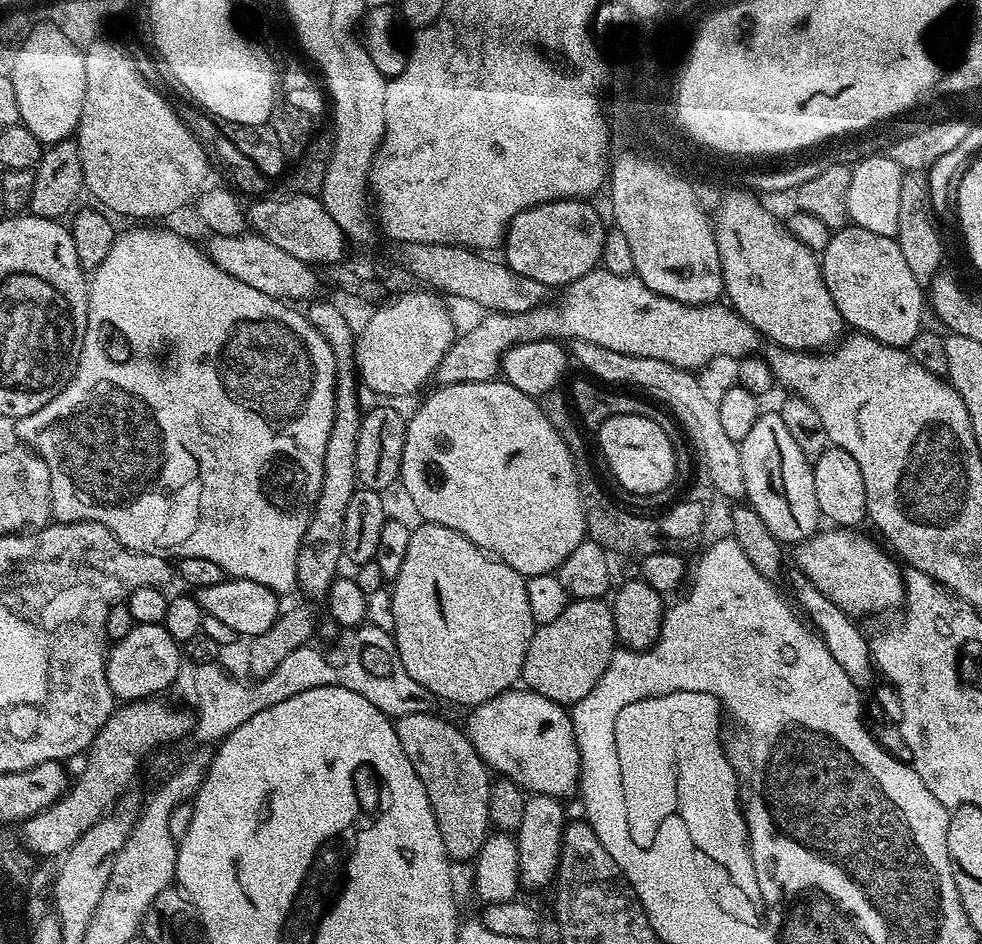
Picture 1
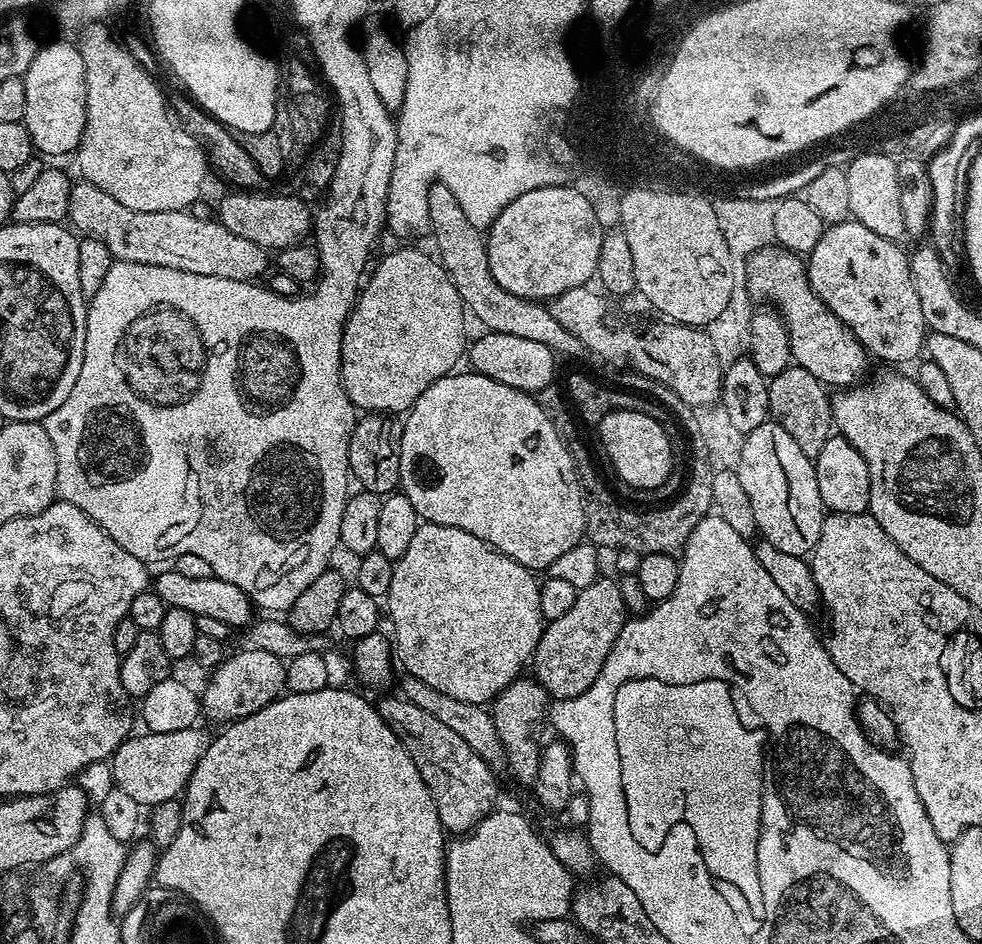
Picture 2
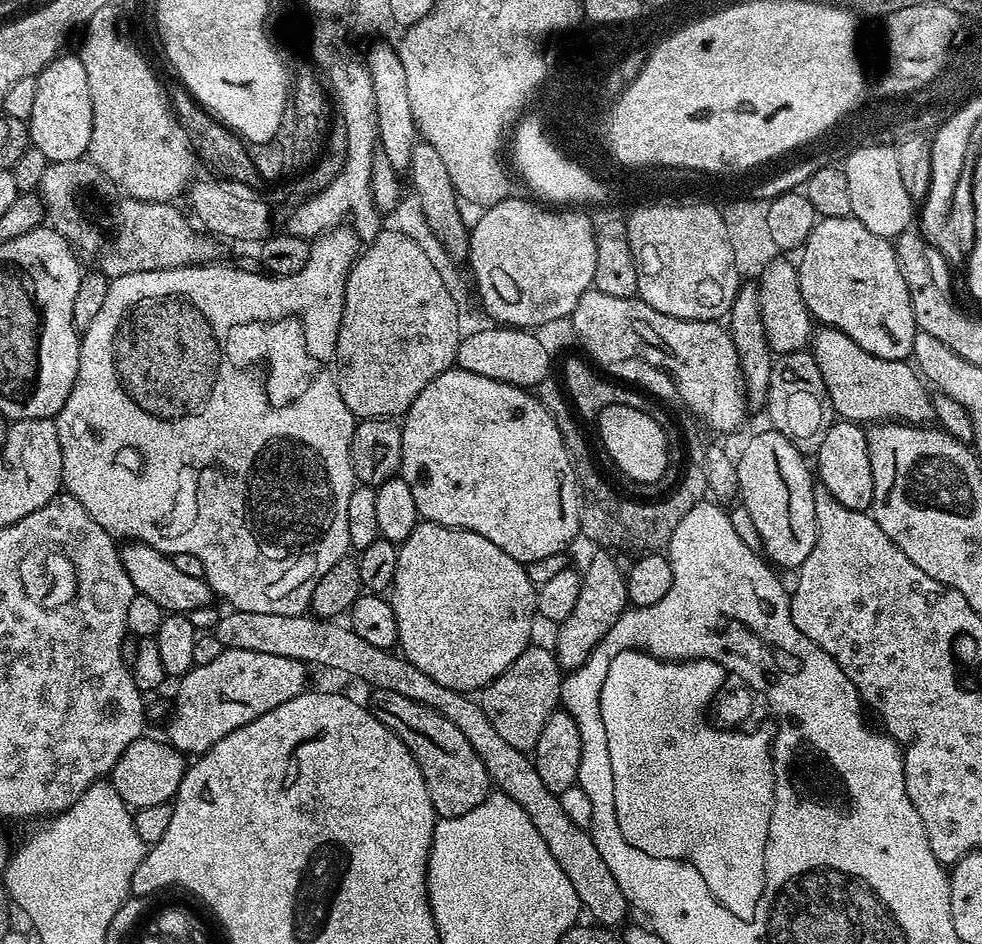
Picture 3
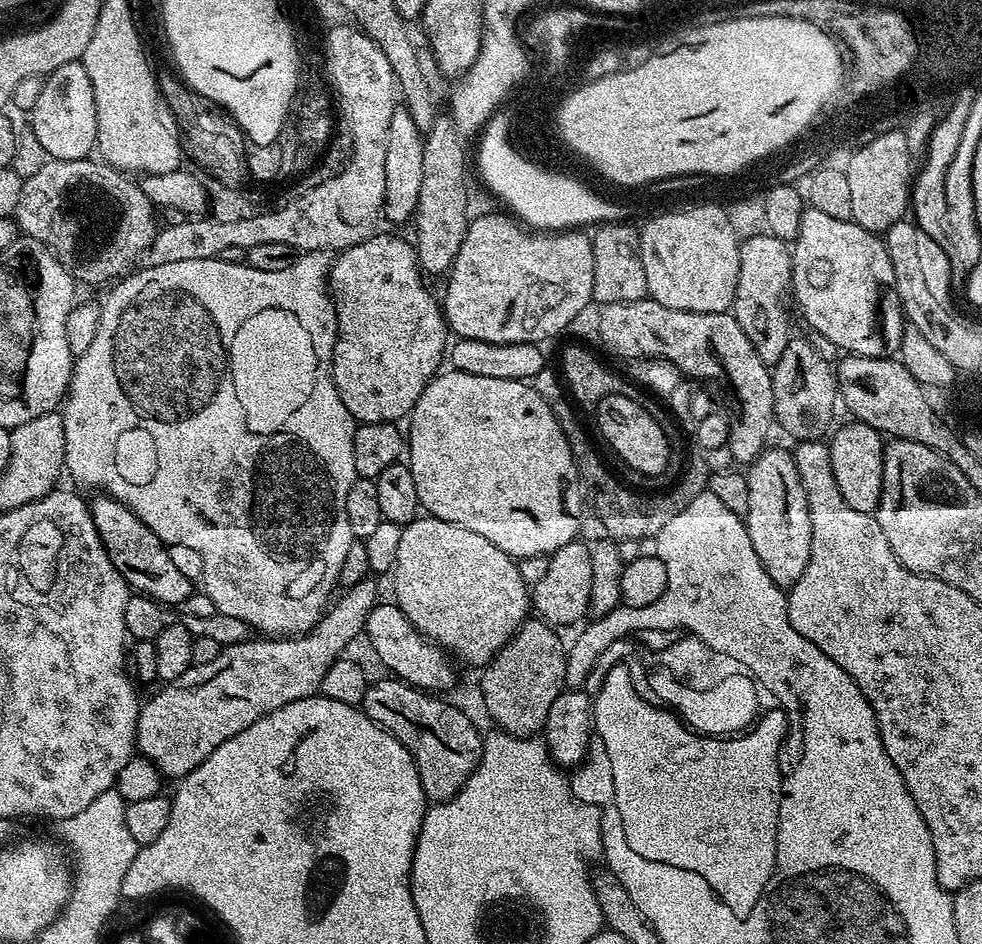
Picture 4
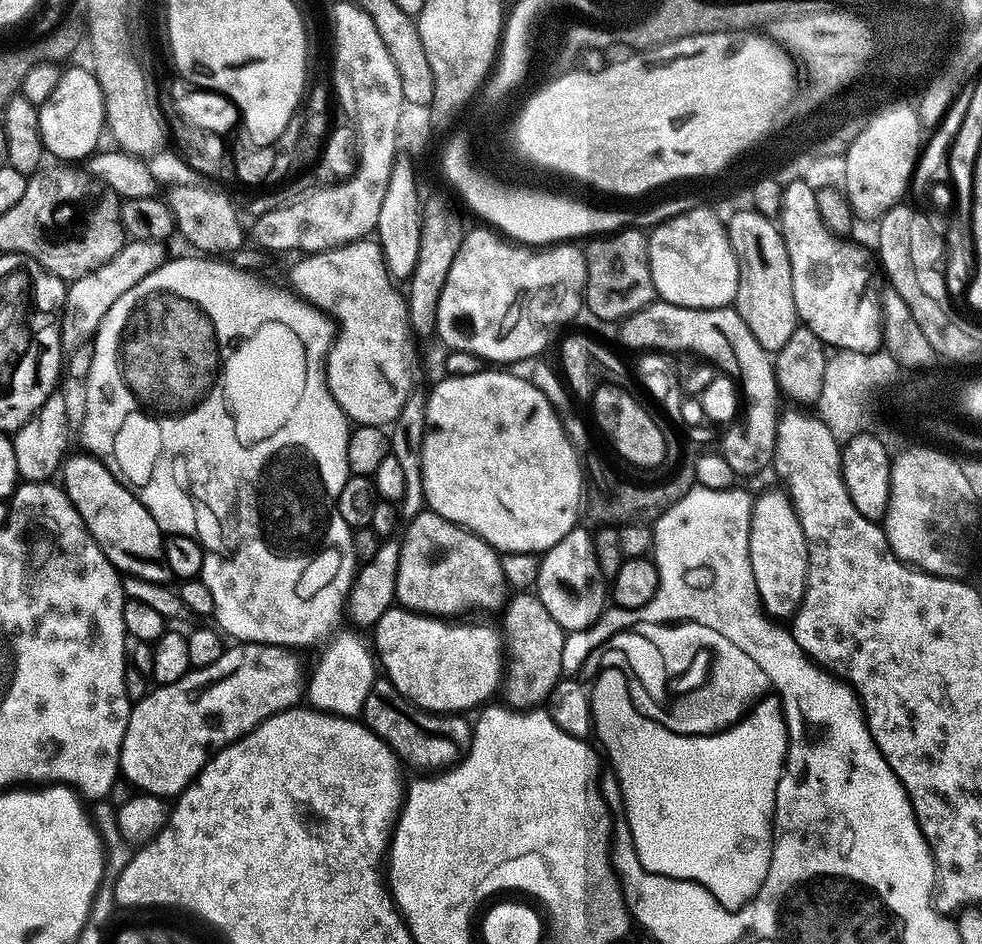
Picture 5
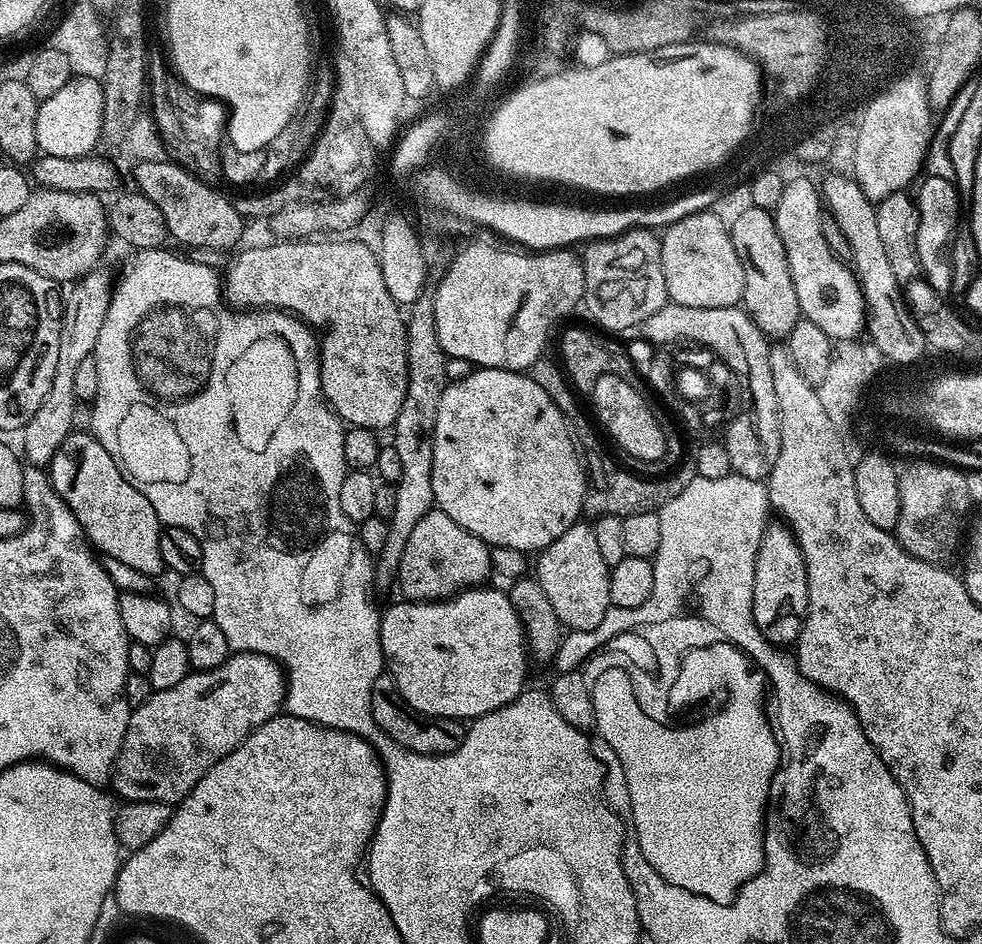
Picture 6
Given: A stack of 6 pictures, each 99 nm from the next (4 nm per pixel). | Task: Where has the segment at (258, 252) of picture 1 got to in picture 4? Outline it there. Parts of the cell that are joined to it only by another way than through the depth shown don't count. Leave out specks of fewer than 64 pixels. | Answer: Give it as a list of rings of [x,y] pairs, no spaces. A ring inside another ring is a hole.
[[[96,158],[48,159],[46,166],[42,166],[42,170],[34,174],[34,178],[24,182],[22,199],[18,201],[18,210],[14,217],[17,229],[23,235],[45,244],[81,285],[104,284],[107,280],[115,281],[123,277],[133,267],[131,264],[139,256],[141,259],[156,239],[158,231],[156,218],[158,222],[157,209],[150,198],[143,193],[139,183],[129,178],[119,168],[114,168],[111,164],[103,163]]]

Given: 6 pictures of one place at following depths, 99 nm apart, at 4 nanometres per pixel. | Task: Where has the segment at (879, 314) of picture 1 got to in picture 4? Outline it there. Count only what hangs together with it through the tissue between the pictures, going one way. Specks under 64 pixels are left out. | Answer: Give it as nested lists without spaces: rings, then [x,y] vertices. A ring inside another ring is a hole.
[[[811,206],[805,207],[802,214],[802,226],[790,248],[792,254],[791,295],[796,296],[796,304],[804,315],[812,332],[822,334],[832,343],[833,349],[854,356],[882,356],[899,353],[900,343],[904,337],[906,321],[904,309],[896,306],[892,312],[892,336],[872,336],[876,332],[876,315],[880,312],[880,291],[884,287],[895,285],[894,266],[890,262],[888,248],[877,233],[866,230],[855,220],[830,218],[822,210]]]

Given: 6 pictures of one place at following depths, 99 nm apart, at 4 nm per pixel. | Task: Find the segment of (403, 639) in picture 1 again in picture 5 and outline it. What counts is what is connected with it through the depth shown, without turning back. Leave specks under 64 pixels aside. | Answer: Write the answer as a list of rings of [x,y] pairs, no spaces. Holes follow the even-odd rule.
[[[421,510],[407,521],[408,529],[400,540],[400,557],[396,575],[396,600],[411,612],[422,612],[437,618],[460,618],[463,612],[481,608],[484,612],[503,609],[510,596],[508,582],[500,565],[501,553],[475,536],[467,528],[459,528],[454,522],[442,518],[431,510]]]

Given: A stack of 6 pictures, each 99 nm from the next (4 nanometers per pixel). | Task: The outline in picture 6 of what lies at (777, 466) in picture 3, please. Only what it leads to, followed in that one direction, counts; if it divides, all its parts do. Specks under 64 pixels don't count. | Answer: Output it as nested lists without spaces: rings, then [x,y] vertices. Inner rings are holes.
[[[783,522],[769,523],[758,546],[754,568],[754,594],[752,613],[760,633],[773,646],[795,645],[800,639],[804,615],[808,613],[808,579],[804,555],[798,546],[796,536]]]

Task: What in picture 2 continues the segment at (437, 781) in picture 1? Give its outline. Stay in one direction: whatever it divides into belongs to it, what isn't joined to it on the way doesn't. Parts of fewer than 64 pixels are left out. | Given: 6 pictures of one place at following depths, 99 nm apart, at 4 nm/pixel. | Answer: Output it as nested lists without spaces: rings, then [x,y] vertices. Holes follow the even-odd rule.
[[[384,696],[378,700],[380,717],[394,730],[396,737],[406,746],[410,758],[414,758],[414,766],[422,774],[422,782],[430,790],[436,803],[438,818],[442,822],[445,833],[463,834],[470,832],[478,822],[488,817],[488,813],[497,807],[496,780],[497,773],[492,771],[486,761],[478,756],[462,742],[459,734],[454,734],[450,726],[436,720],[427,710],[414,706],[414,702],[392,696]]]

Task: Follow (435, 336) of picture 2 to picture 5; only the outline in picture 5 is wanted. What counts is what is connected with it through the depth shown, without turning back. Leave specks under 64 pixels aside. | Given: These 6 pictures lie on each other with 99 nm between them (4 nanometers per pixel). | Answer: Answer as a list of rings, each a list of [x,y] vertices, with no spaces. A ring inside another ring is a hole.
[[[365,238],[355,240],[349,244],[343,244],[337,248],[331,248],[325,252],[314,252],[305,255],[292,268],[291,287],[294,289],[297,296],[301,296],[309,304],[313,304],[315,308],[322,312],[328,313],[329,317],[338,325],[334,332],[332,348],[328,351],[328,385],[330,386],[330,394],[334,394],[334,402],[338,402],[338,406],[342,406],[342,410],[348,416],[349,421],[355,425],[374,425],[376,427],[389,427],[393,421],[398,418],[398,414],[402,410],[402,406],[406,406],[406,398],[410,398],[410,394],[414,390],[412,379],[416,376],[416,344],[412,323],[408,320],[408,302],[403,291],[400,292],[397,281],[388,275],[388,267],[384,261],[384,255],[380,249],[379,243],[375,239]]]

